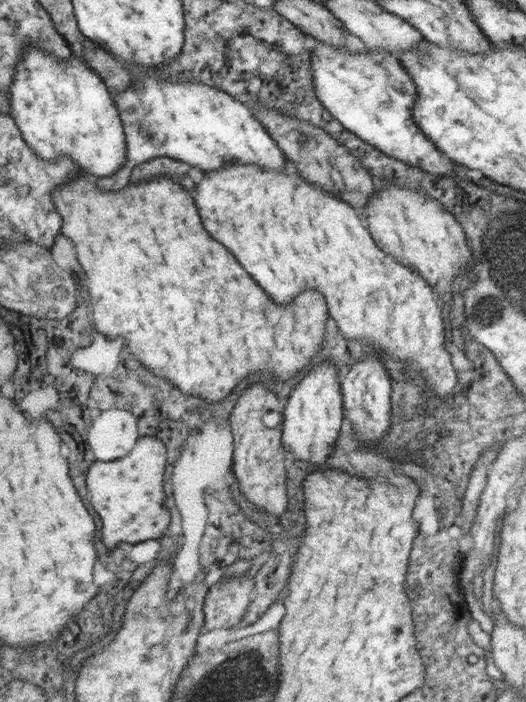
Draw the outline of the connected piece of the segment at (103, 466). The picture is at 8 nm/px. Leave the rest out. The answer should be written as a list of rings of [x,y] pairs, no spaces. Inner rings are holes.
[[[139,437],[132,450],[116,462],[98,462],[92,466],[88,486],[92,502],[104,516],[104,542],[107,549],[119,551],[120,542],[136,545],[144,540],[160,538],[170,524],[170,514],[164,508],[164,468],[166,468],[166,444],[158,438]]]

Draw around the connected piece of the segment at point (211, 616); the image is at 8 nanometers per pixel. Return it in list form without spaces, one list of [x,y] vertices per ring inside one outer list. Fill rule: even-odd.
[[[254,576],[226,577],[214,583],[203,605],[207,624],[204,633],[215,628],[235,628],[243,620],[250,604]]]

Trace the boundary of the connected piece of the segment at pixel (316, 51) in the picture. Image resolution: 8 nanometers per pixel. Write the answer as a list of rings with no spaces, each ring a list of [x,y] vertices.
[[[318,40],[313,43],[312,76],[318,99],[344,128],[356,133],[356,136],[374,145],[383,154],[426,170],[431,178],[438,178],[438,175],[454,177],[460,173],[460,166],[445,158],[416,125],[414,110],[419,90],[395,55],[386,49],[370,49],[366,54],[352,54],[344,46],[338,47]]]

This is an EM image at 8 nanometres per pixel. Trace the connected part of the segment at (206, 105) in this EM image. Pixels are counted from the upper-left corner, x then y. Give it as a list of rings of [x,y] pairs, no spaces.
[[[151,74],[115,96],[127,134],[128,162],[116,175],[98,181],[100,187],[124,188],[136,167],[158,158],[184,161],[204,173],[224,169],[232,163],[254,163],[272,170],[284,166],[283,149],[276,146],[250,106],[203,81],[165,75],[162,79]]]

